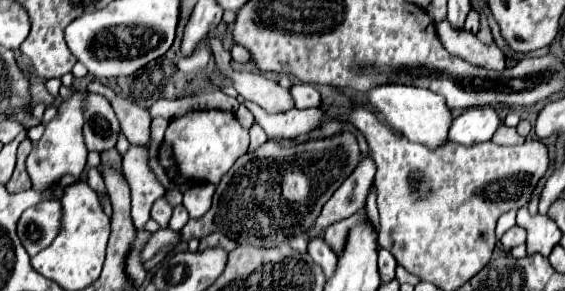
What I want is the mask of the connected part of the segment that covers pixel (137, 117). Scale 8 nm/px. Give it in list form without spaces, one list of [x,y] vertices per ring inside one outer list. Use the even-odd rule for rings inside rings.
[[[91,81],[87,85],[87,89],[103,95],[111,103],[111,107],[115,109],[115,115],[119,119],[121,131],[125,133],[125,137],[129,139],[129,143],[149,145],[149,125],[151,125],[151,117],[149,117],[149,113],[145,109],[141,109],[135,103],[119,97],[117,93],[113,93],[109,87],[105,87],[99,81]]]

